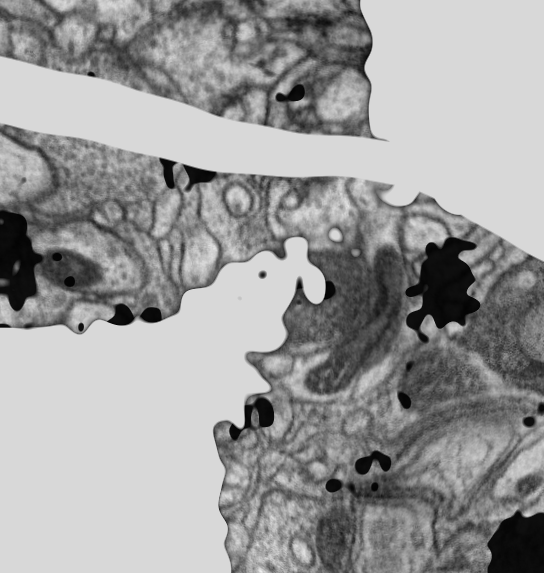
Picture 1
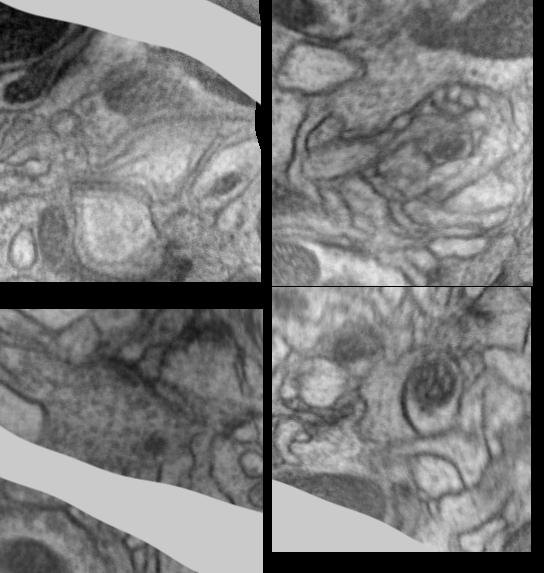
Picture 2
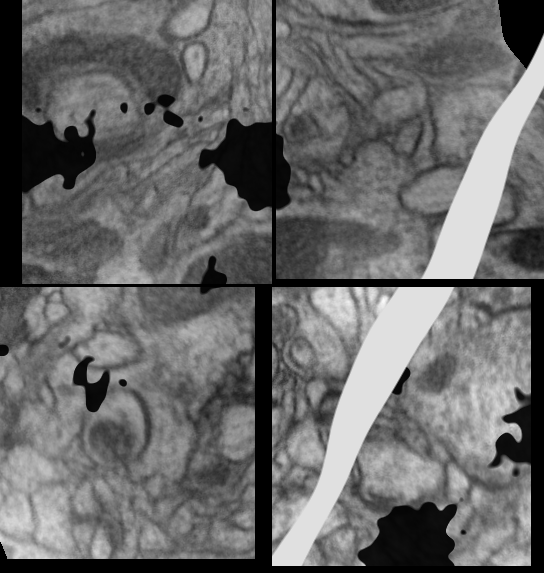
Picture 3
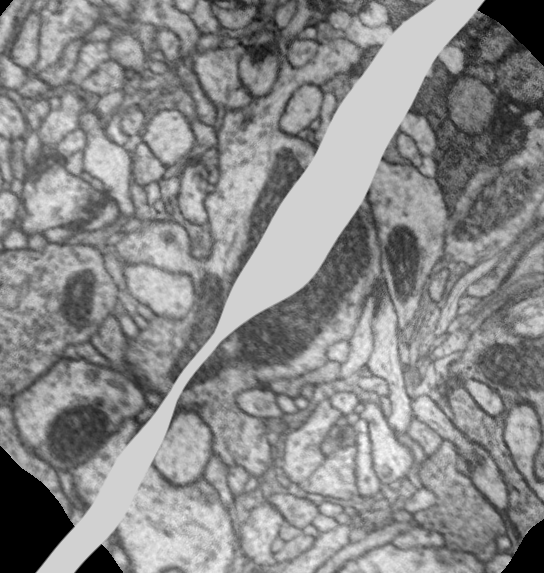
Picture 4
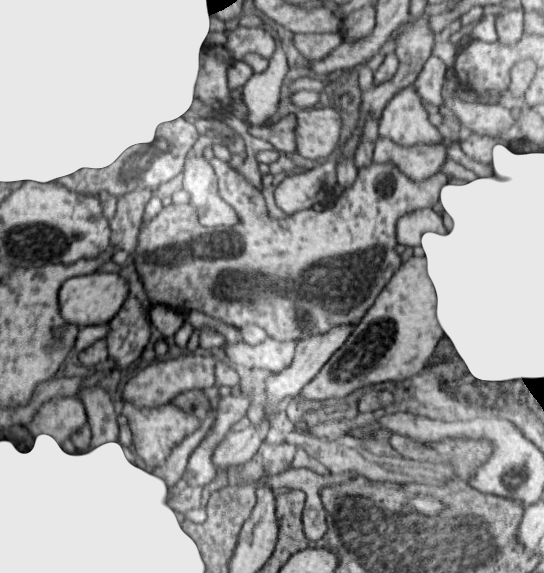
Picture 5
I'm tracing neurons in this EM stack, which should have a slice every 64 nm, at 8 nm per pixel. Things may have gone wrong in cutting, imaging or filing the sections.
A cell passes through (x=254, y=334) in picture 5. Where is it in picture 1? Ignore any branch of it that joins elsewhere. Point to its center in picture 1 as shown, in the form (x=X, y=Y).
(x=278, y=364)

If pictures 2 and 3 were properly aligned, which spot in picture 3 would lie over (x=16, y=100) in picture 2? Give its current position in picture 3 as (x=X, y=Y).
(x=196, y=211)

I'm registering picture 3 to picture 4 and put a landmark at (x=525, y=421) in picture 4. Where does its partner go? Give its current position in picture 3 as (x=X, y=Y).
(x=179, y=23)

